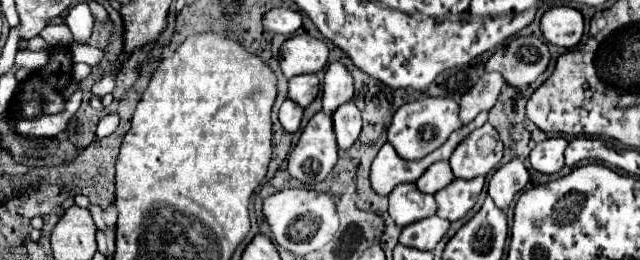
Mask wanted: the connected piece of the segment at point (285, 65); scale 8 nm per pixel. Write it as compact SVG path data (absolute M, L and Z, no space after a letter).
M296 34L288 38L280 48L280 66L290 80L300 74L316 74L328 62L328 46L308 34Z

